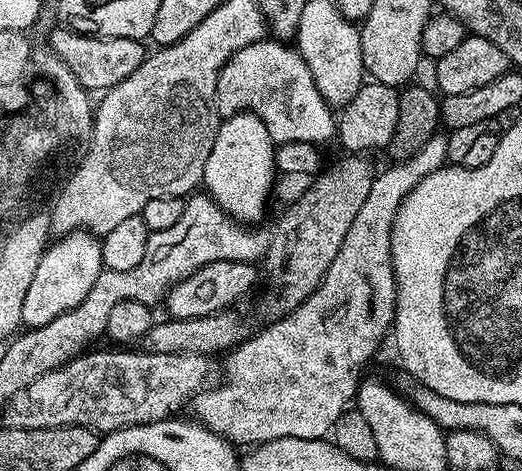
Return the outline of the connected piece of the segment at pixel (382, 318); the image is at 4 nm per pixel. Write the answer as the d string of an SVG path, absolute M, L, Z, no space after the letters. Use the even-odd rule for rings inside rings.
M442 134L433 136L420 154L391 163L391 168L383 172L381 169L375 175L372 190L356 213L348 234L344 234L344 242L336 258L332 258L332 266L328 266L328 274L324 274L320 286L300 307L285 313L275 324L259 332L257 329L225 357L227 384L219 388L211 386L194 397L193 419L235 446L257 446L276 438L320 440L333 433L336 418L351 407L358 395L358 386L364 376L362 367L373 358L374 351L381 346L394 323L394 311L398 305L398 283L392 262L394 219L406 195L424 177L447 163L446 139Z

